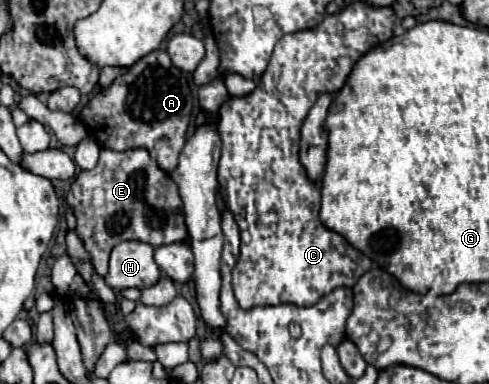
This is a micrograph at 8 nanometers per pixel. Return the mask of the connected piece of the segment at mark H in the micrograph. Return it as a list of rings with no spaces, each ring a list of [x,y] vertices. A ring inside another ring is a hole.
[[[120,242],[110,256],[106,284],[120,288],[146,288],[160,280],[160,268],[154,262],[154,248],[144,242]]]

